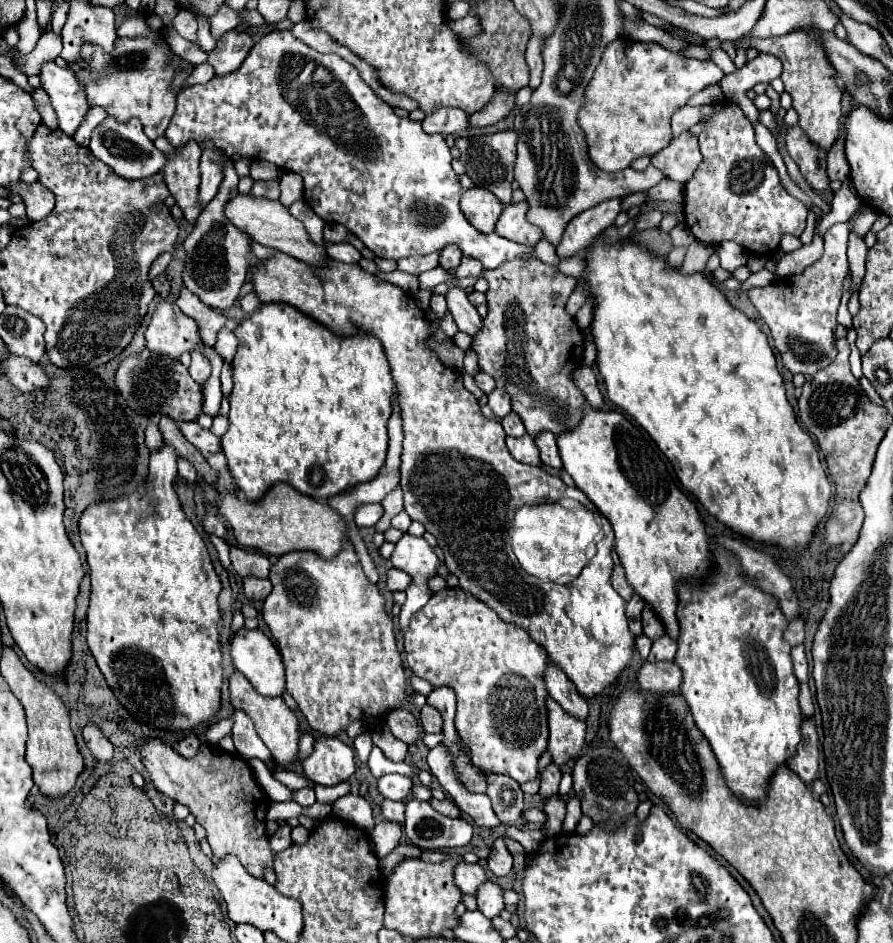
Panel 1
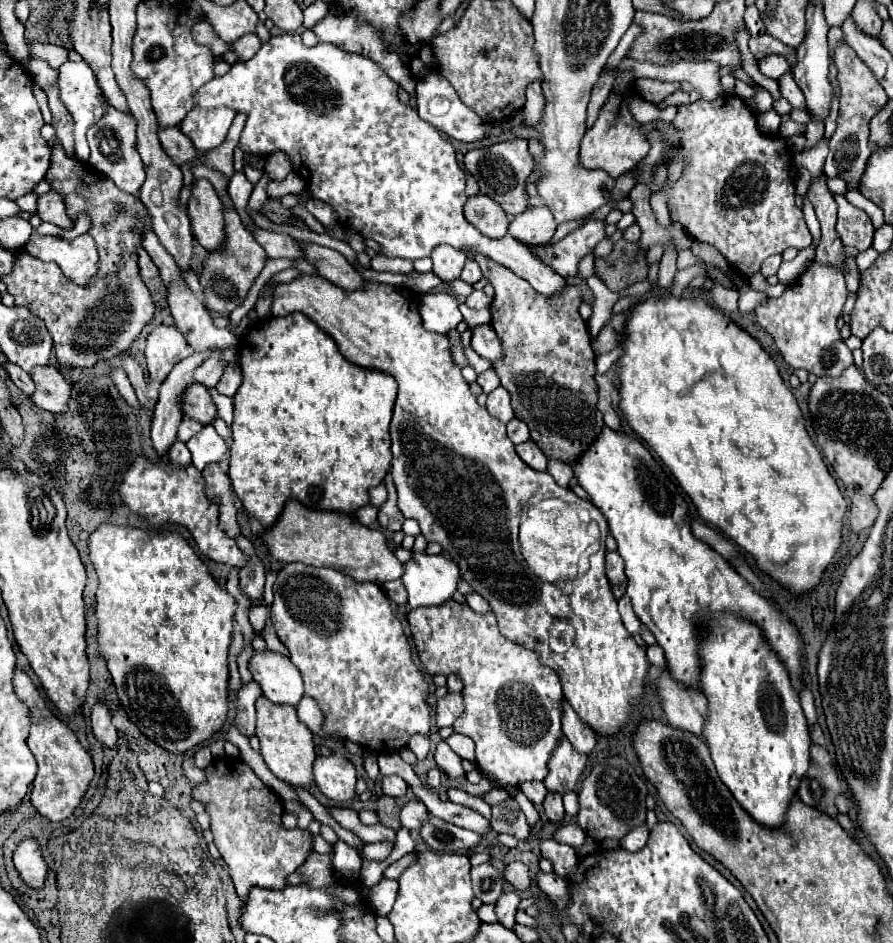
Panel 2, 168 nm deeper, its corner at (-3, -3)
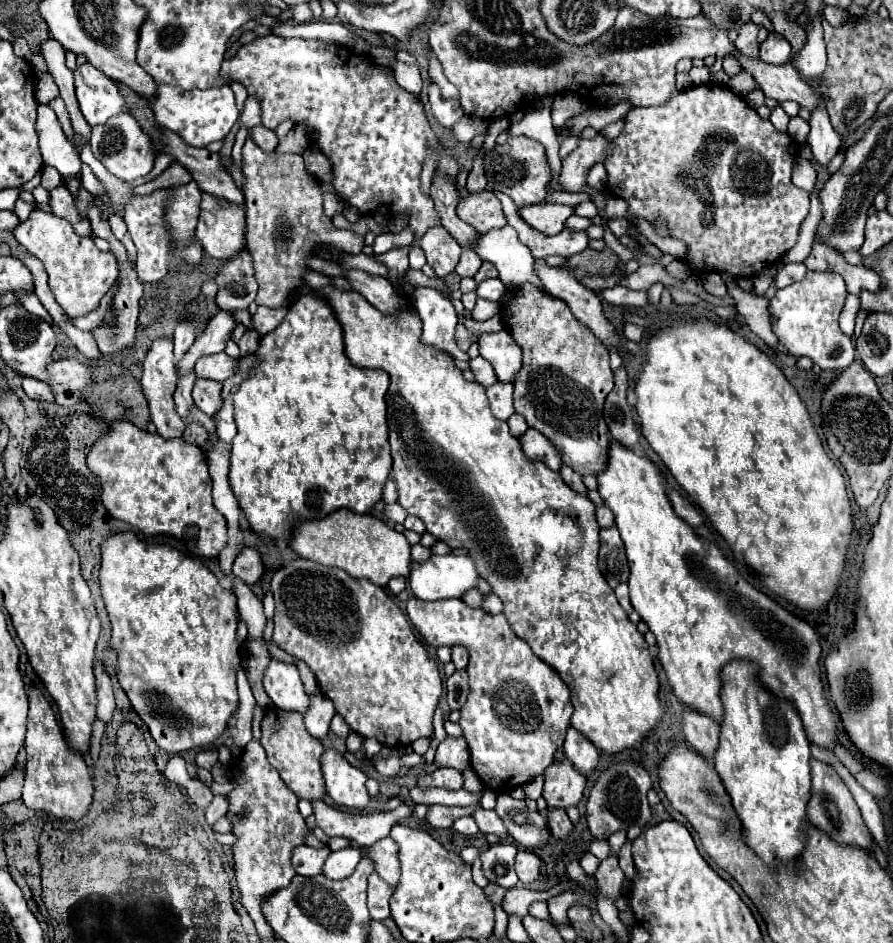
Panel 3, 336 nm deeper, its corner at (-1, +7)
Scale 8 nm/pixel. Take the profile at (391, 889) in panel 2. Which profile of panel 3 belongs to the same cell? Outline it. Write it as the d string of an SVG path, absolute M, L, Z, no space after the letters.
M382 838L376 844L368 848L368 858L374 860L378 876L395 887L400 880L400 862L398 862L398 850L396 842L392 838Z

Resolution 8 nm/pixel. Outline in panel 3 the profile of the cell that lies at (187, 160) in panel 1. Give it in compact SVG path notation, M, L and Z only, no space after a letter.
M202 192L196 240L210 256L228 260L238 254L246 244L244 230L246 224L242 206L234 208L232 202Z

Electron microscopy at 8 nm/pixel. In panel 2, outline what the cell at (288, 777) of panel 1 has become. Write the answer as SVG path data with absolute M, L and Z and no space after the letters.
M284 802L284 808L286 808L286 810L296 810L296 812L298 812L298 826L300 826L300 828L308 828L310 822L314 820L314 816L310 814L310 810L308 810L308 808L302 808L300 804Z

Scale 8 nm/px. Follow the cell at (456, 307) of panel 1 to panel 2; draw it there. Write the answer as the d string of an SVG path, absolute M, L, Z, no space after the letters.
M484 324L484 326L476 326L472 328L474 336L472 336L472 348L476 354L480 354L482 358L490 360L490 362L496 362L504 356L502 352L502 344L500 344L500 338L496 336L494 328L490 324Z

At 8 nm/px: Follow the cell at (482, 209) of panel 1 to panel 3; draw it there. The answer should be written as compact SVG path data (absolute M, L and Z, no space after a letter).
M490 190L468 194L464 200L460 200L456 214L464 222L472 224L480 234L506 226L506 218L504 218L500 200Z

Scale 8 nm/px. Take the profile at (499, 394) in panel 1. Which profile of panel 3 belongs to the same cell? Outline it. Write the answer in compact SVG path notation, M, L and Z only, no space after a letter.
M496 382L486 388L486 396L492 408L492 414L500 420L508 420L514 414L512 406L512 386L504 382Z

